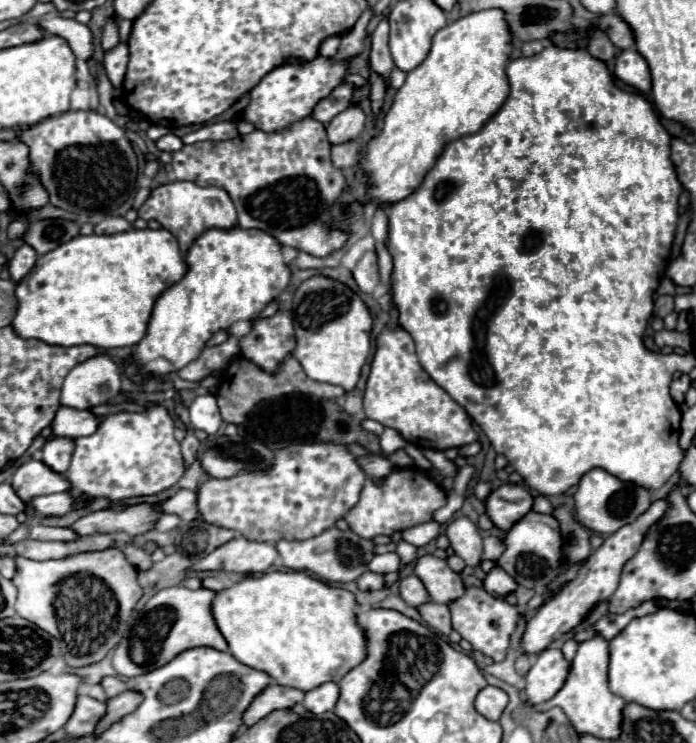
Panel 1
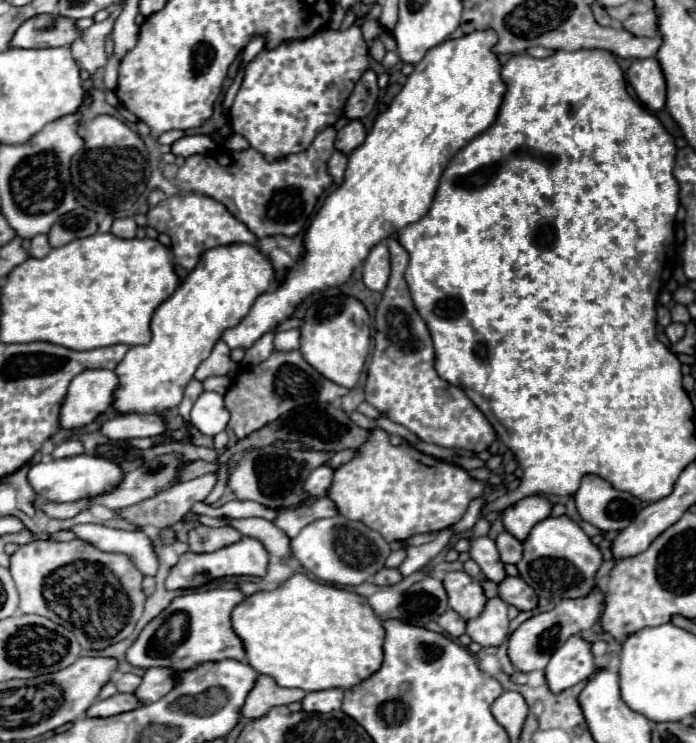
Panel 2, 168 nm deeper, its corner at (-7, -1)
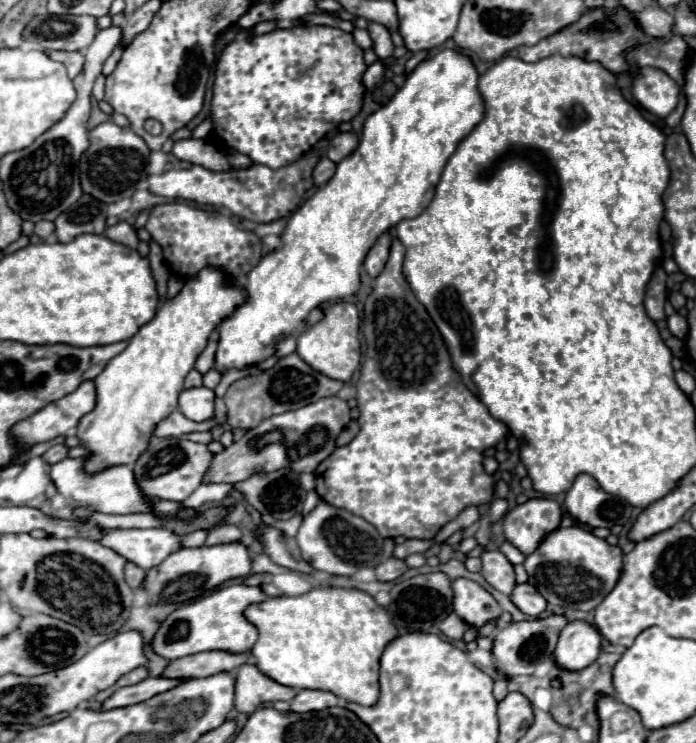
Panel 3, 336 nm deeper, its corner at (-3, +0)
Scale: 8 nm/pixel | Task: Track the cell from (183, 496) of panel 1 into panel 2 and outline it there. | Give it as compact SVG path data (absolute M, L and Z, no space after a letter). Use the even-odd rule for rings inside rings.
M236 518L232 520L232 526L240 530L242 536L252 536L260 540L270 556L278 556L284 560L292 558L290 538L280 528L276 528L272 522L264 518Z

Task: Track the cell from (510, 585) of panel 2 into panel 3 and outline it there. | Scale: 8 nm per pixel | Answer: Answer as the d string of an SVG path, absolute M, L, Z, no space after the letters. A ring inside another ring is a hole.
M528 583L516 585L510 599L522 613L532 615L532 617L538 617L546 609L546 599L536 591L536 587Z

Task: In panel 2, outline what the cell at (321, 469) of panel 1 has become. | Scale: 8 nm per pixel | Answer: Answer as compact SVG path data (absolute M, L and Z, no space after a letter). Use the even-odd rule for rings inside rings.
M318 466L310 476L308 476L308 482L304 482L304 492L314 496L314 498L320 498L320 496L326 496L328 494L328 486L332 482L332 468L328 466Z

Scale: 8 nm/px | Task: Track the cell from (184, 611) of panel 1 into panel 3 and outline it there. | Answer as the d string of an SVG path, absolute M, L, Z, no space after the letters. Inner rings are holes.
M228 585L214 589L208 597L194 599L172 611L158 627L152 639L152 651L162 659L178 659L204 651L228 651L228 653L248 653L258 639L258 631L252 623L244 619L244 609L250 603L264 601L266 595L260 587L248 585Z

